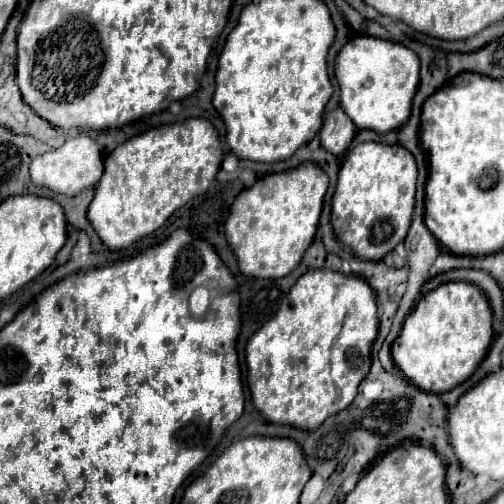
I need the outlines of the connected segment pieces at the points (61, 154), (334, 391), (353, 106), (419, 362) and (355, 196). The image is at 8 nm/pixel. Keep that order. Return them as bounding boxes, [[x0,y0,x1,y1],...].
[[30,134,104,196],[246,268,378,428],[336,36,420,134],[392,282,494,394],[330,142,416,260]]

